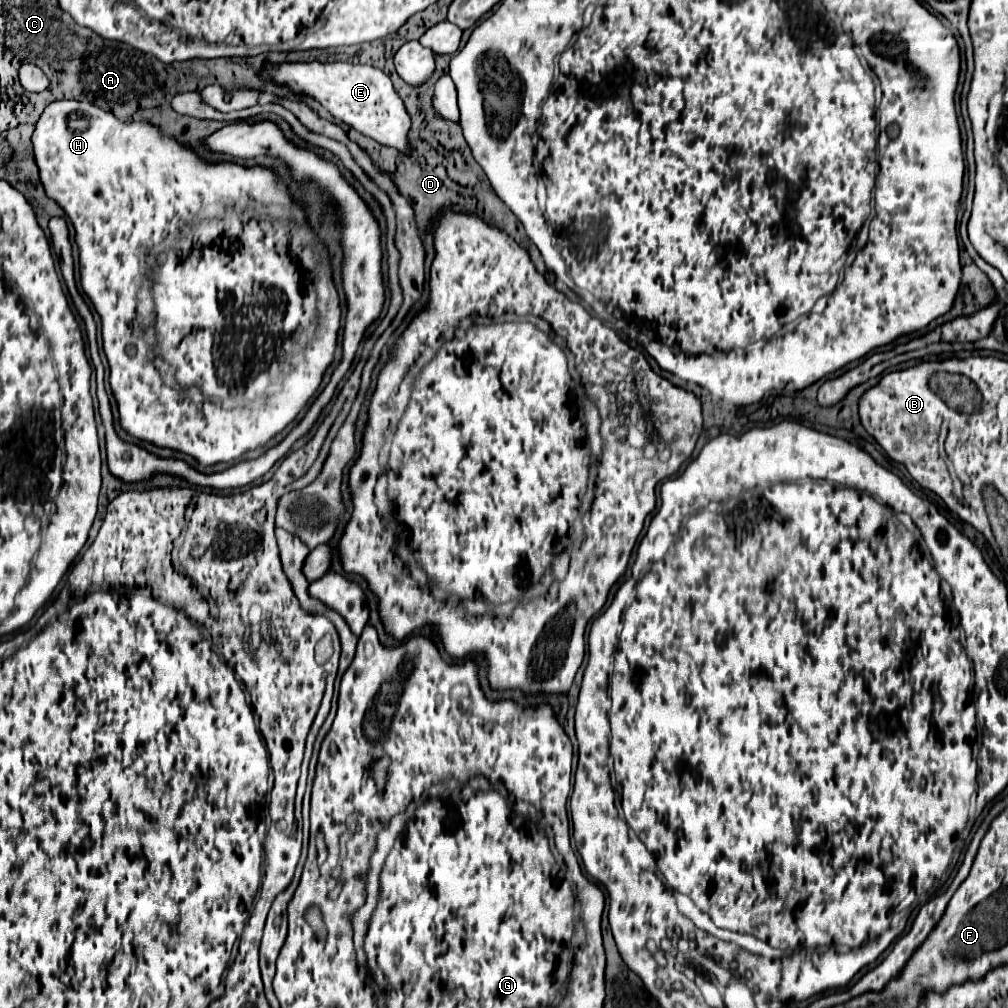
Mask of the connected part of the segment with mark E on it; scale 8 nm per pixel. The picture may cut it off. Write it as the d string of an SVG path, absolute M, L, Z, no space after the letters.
M291 62L281 66L267 66L263 74L277 80L279 84L289 86L297 94L313 96L337 120L353 126L379 144L397 148L401 154L411 156L411 144L407 136L411 128L411 116L399 94L393 90L391 78L383 70L367 64L347 62Z

